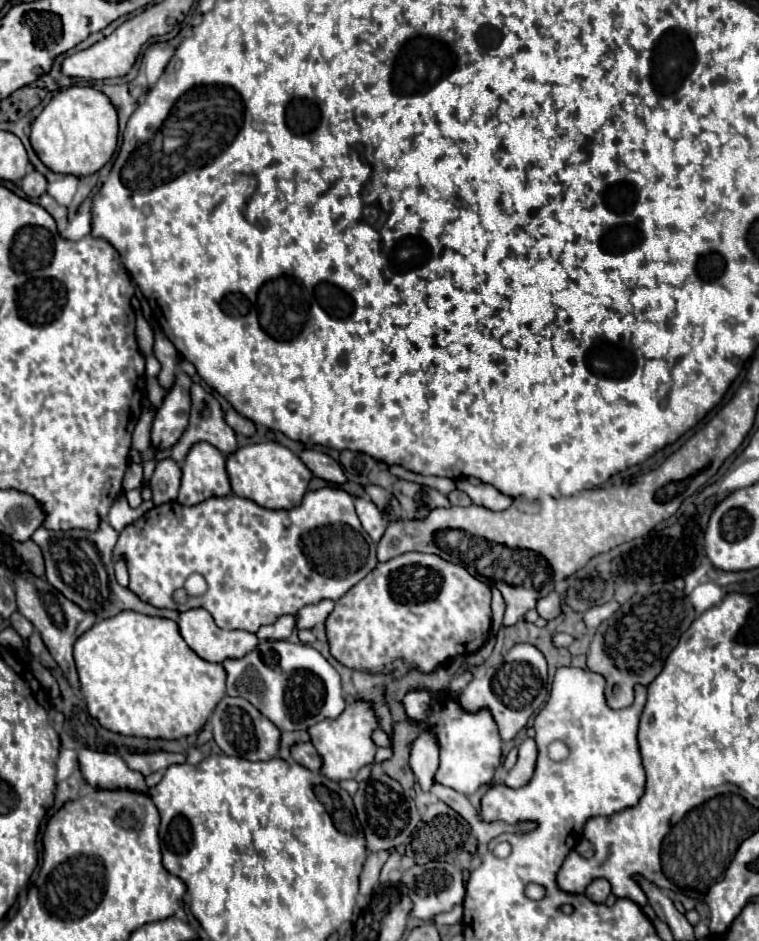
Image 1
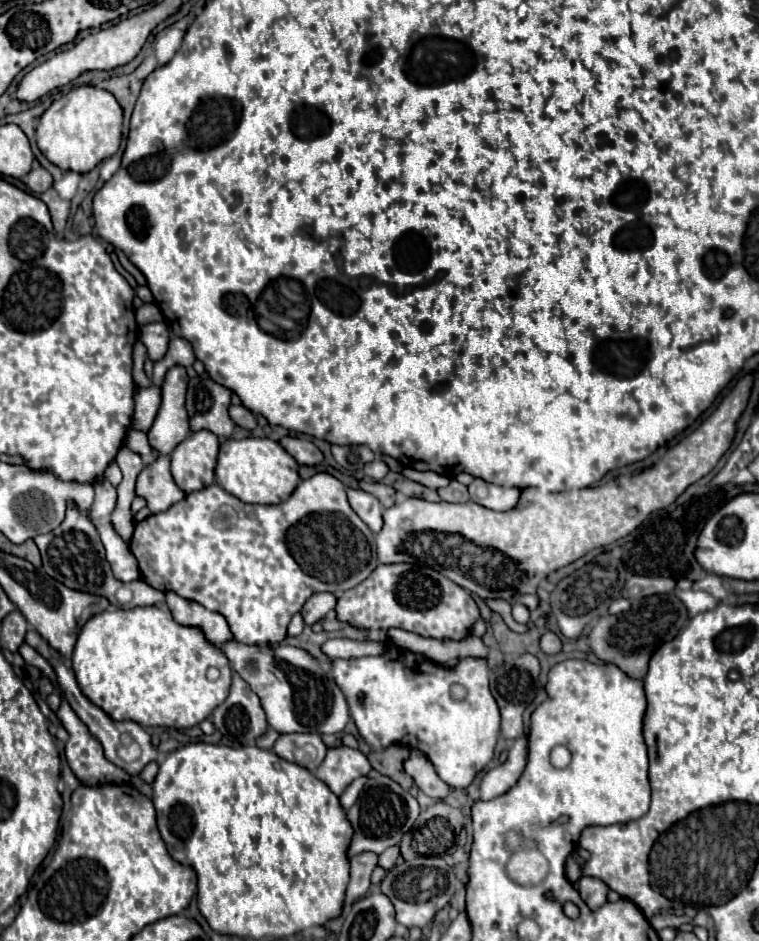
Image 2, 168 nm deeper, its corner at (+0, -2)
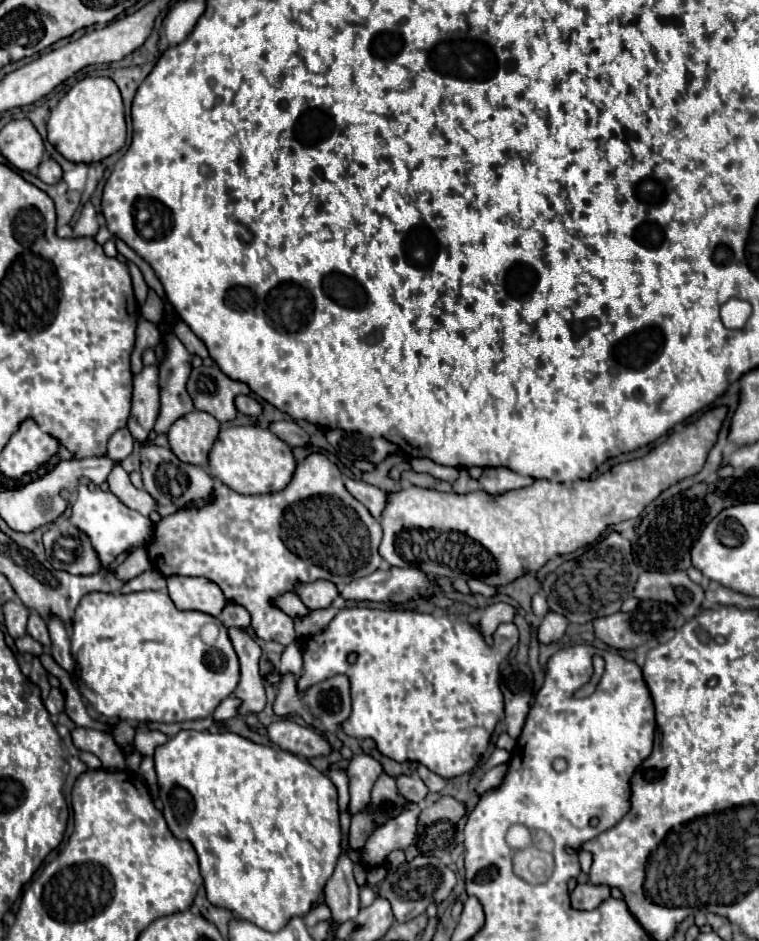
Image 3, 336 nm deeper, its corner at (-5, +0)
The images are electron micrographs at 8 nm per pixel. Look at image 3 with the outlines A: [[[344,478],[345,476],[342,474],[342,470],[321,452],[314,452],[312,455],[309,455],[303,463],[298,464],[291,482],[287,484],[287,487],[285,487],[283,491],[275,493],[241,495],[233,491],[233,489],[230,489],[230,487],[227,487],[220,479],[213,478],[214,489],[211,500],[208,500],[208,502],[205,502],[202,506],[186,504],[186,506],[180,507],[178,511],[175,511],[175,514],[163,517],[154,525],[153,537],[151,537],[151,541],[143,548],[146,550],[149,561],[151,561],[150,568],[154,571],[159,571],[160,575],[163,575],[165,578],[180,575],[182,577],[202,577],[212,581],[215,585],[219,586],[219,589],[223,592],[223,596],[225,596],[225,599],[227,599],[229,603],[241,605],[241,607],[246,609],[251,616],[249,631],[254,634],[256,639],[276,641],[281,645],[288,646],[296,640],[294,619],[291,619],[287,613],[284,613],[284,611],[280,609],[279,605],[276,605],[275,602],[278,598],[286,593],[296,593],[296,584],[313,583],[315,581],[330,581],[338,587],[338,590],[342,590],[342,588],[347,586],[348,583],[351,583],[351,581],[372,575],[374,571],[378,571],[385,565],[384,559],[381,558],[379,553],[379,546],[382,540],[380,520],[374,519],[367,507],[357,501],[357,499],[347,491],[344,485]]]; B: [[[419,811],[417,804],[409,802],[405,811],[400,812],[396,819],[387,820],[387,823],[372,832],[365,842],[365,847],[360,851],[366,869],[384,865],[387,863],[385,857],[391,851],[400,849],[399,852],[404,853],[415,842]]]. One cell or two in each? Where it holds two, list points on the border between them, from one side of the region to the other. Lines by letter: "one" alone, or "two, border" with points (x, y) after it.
A: one
B: one

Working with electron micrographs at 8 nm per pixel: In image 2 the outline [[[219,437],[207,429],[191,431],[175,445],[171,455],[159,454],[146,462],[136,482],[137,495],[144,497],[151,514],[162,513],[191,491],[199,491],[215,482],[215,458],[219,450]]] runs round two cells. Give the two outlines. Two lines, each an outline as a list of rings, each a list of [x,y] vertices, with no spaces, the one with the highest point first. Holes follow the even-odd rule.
[[[207,429],[191,431],[175,445],[171,472],[176,485],[184,491],[199,491],[215,482],[215,458],[219,450],[219,437]]]
[[[159,454],[146,462],[136,482],[137,495],[144,497],[151,514],[162,513],[187,495],[176,485],[169,455]]]

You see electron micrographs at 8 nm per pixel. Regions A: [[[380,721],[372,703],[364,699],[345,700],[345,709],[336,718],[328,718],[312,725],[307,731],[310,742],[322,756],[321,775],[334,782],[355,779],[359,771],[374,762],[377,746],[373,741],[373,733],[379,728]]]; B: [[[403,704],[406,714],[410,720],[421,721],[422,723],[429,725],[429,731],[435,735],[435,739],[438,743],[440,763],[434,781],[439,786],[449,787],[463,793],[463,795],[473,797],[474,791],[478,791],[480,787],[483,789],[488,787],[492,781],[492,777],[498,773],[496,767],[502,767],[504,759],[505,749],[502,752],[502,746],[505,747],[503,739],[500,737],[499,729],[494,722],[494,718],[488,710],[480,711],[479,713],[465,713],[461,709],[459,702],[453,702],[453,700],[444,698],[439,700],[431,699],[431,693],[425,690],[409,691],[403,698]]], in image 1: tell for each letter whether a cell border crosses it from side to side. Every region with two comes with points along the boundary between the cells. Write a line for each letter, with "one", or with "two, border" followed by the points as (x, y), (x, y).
A: one
B: one

